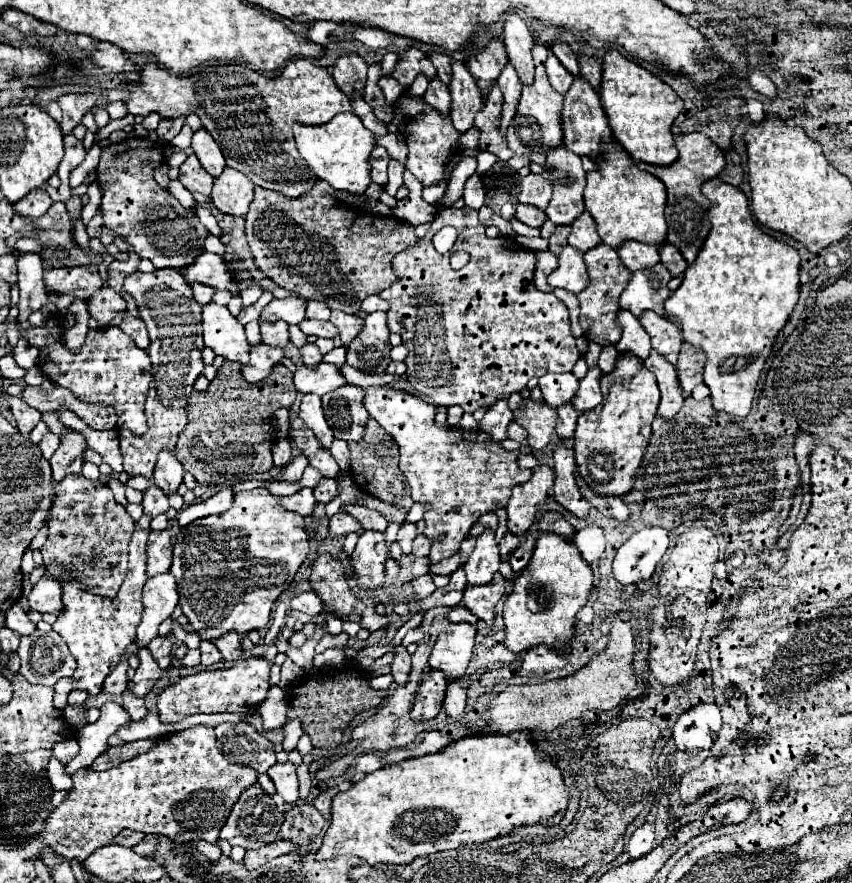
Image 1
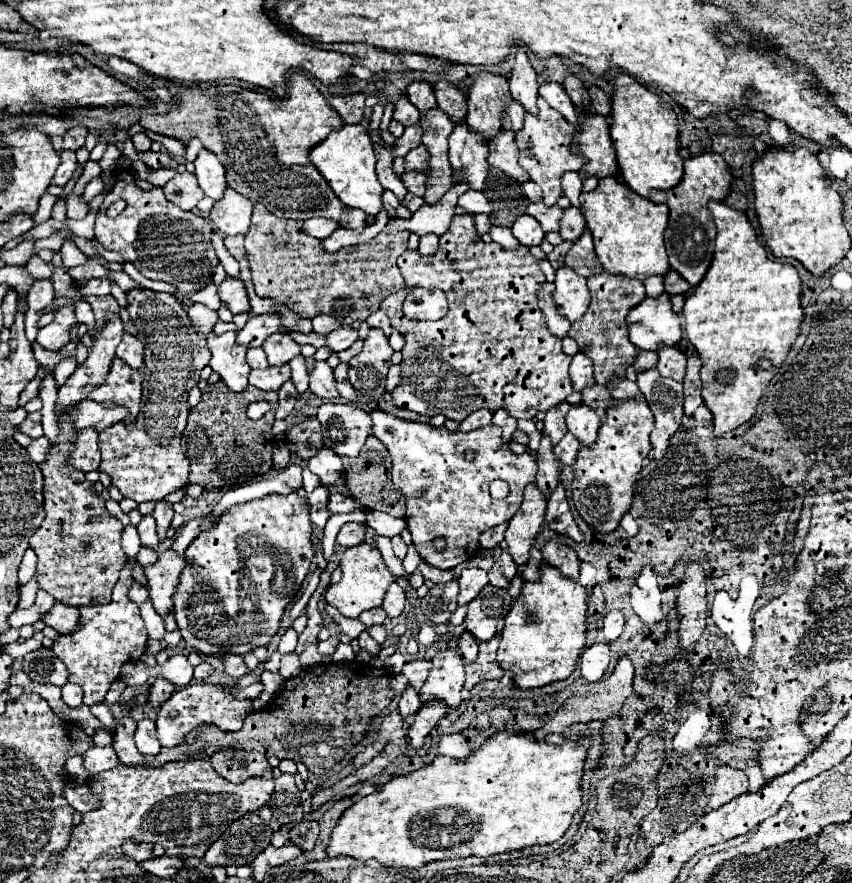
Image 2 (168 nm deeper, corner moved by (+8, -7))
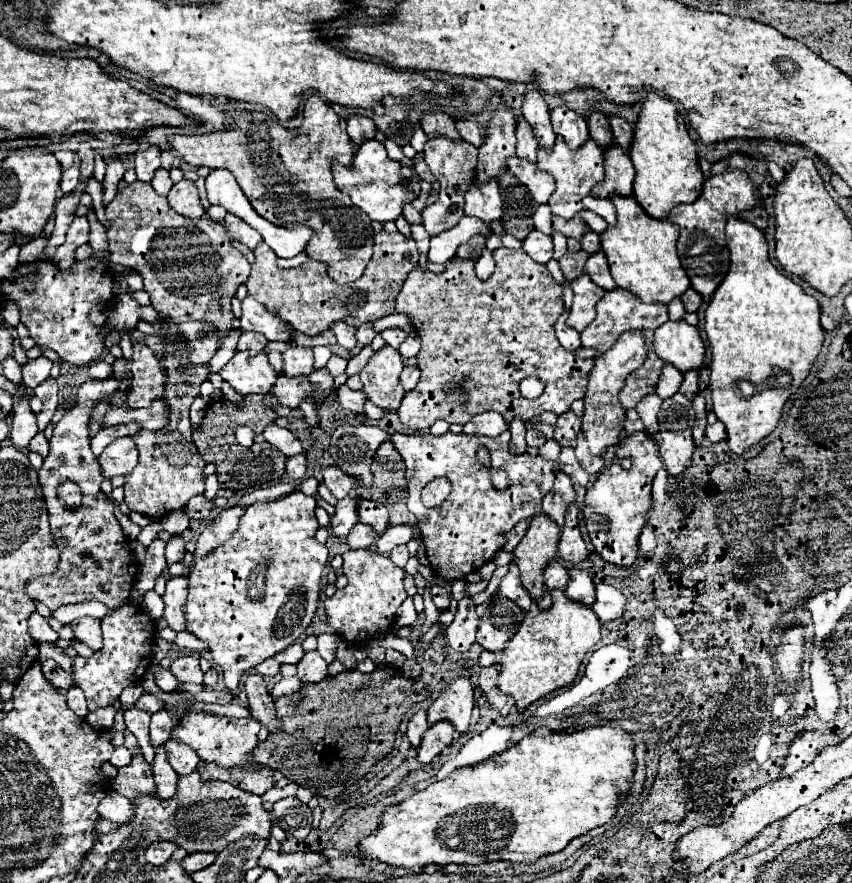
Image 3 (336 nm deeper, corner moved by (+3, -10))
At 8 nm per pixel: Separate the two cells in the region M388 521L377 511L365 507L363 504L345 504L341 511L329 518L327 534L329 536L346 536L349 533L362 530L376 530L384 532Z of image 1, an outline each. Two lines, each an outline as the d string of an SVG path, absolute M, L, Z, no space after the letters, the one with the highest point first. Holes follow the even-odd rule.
M345 504L342 505L341 511L348 513L360 523L362 530L376 530L384 532L388 527L388 521L384 519L377 511L365 507L363 504Z
M340 511L329 518L327 527L327 534L329 534L329 536L346 536L354 531L360 533L362 532L362 527L360 523L358 523L354 517L348 515L348 513Z

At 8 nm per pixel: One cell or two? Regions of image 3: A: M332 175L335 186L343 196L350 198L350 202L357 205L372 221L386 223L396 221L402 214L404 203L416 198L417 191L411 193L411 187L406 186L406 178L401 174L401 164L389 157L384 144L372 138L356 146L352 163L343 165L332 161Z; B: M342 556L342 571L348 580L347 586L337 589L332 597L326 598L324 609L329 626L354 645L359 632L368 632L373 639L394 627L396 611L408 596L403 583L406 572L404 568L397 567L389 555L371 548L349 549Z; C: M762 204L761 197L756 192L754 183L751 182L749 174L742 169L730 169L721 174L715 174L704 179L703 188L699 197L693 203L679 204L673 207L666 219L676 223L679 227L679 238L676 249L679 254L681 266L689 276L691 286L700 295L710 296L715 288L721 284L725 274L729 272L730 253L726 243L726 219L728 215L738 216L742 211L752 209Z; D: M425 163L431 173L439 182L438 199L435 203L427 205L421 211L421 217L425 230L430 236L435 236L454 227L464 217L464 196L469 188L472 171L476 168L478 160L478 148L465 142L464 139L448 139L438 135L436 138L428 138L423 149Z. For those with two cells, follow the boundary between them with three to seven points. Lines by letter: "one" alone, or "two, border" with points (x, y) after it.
A: one
B: one
C: one
D: one

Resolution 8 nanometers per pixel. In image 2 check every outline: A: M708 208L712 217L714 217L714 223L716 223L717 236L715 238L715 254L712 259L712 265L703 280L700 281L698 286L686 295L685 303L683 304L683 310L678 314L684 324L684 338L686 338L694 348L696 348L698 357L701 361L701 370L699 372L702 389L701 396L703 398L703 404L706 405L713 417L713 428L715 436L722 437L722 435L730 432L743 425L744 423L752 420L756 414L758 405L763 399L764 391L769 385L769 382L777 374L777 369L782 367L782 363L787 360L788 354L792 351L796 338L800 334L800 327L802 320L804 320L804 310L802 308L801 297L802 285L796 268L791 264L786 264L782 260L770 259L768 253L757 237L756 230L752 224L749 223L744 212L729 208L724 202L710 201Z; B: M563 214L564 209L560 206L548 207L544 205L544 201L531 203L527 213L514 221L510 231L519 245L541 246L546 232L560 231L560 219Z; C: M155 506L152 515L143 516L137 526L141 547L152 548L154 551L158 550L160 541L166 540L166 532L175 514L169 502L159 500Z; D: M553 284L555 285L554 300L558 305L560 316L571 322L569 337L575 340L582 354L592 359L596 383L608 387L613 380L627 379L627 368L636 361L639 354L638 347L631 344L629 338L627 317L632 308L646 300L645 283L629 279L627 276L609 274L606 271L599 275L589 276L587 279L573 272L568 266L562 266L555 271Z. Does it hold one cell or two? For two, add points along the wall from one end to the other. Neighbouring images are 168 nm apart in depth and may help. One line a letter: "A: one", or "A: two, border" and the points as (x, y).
A: one
B: two, border (526, 213), (536, 220), (544, 233)
C: two, border (151, 515), (156, 525), (156, 535), (161, 540)
D: two, border (587, 279), (586, 284), (590, 294), (590, 301), (583, 314), (571, 323)

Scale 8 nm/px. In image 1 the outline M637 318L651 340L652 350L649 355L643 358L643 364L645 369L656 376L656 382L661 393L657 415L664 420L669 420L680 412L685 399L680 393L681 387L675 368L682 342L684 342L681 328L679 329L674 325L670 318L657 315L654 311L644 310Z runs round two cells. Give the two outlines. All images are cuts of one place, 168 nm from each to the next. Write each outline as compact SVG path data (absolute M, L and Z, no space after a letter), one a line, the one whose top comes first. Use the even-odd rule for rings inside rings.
M644 310L637 318L650 336L652 350L664 355L675 366L684 342L681 328L674 325L670 318L657 315L654 311Z
M653 350L643 358L643 364L645 369L656 376L656 382L661 393L657 415L664 420L675 417L680 412L685 399L680 393L681 387L675 366L664 355L659 355Z

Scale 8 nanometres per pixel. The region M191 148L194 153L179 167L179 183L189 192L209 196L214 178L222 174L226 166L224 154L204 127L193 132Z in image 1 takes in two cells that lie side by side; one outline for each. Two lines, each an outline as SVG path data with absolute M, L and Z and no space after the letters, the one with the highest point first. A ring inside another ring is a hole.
M200 127L200 129L193 132L191 148L193 154L200 160L202 167L209 175L217 177L217 175L222 174L222 170L226 166L224 154L218 143L214 141L212 135L204 127Z
M194 154L188 155L179 167L179 183L189 192L211 195L214 178L202 167L200 160Z

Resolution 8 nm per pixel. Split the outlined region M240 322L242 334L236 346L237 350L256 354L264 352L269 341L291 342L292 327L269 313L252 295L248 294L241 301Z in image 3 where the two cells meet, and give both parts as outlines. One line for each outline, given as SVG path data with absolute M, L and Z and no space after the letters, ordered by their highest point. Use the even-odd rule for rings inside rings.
M247 295L241 301L241 329L262 333L269 341L291 342L292 327L285 321L269 313L266 307L259 303L252 295Z
M244 331L237 343L237 350L246 350L247 353L256 354L264 352L269 340L262 333L256 331Z

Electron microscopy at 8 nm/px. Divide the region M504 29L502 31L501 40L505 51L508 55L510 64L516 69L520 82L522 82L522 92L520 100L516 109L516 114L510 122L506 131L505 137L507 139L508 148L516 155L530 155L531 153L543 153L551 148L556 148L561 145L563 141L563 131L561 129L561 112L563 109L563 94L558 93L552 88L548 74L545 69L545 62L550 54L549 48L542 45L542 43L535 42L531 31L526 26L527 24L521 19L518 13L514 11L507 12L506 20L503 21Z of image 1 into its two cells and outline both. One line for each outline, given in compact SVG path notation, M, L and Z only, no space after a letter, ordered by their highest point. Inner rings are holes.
M514 11L507 12L503 21L501 40L510 64L516 69L522 84L532 84L535 75L535 63L531 54L534 38L527 24Z
M534 42L531 54L535 63L533 83L523 84L516 114L514 114L505 134L508 148L516 155L545 154L547 150L556 148L563 141L563 131L561 129L563 94L552 88L545 69L545 62L550 54L550 50L542 43Z

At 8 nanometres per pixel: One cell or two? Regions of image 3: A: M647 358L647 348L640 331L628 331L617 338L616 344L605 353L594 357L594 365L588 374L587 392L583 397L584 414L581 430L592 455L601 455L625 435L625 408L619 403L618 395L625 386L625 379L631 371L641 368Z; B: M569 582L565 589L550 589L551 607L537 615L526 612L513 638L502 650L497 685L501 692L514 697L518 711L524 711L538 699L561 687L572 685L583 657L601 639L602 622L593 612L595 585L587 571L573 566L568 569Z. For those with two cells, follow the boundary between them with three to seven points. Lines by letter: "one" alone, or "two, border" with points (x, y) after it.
A: one
B: two, border (564, 590), (575, 601), (591, 606)

